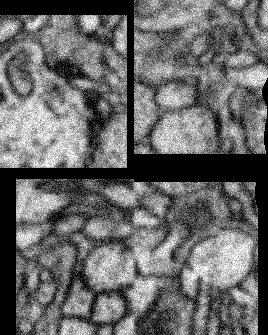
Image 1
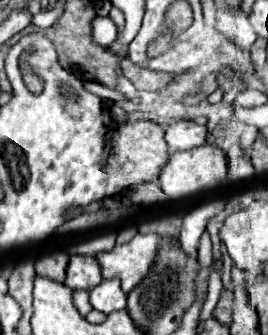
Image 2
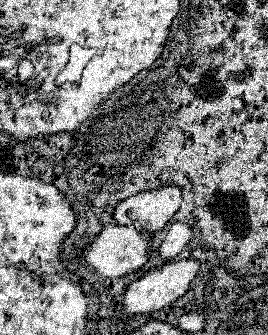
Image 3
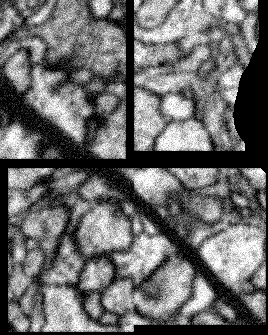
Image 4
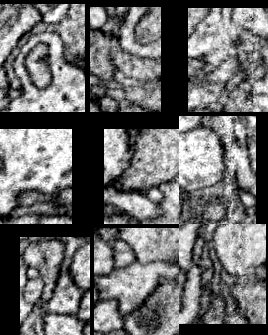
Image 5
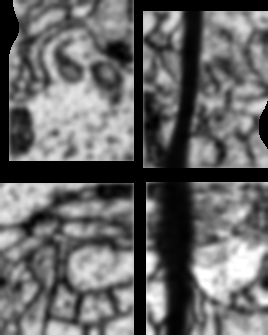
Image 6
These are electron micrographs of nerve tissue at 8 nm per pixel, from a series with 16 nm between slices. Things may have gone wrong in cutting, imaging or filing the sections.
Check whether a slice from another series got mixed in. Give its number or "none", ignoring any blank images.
3

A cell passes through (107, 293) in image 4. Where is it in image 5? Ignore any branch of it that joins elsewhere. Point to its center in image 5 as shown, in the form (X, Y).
(105, 318)

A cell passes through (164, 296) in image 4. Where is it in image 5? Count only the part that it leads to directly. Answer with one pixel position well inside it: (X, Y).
(155, 325)

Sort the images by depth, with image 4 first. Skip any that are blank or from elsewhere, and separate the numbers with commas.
4, 5, 1, 2, 6

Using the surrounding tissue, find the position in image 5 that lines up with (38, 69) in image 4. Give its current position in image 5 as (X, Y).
(58, 63)

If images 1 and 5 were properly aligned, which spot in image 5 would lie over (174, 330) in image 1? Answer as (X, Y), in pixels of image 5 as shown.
(172, 315)

